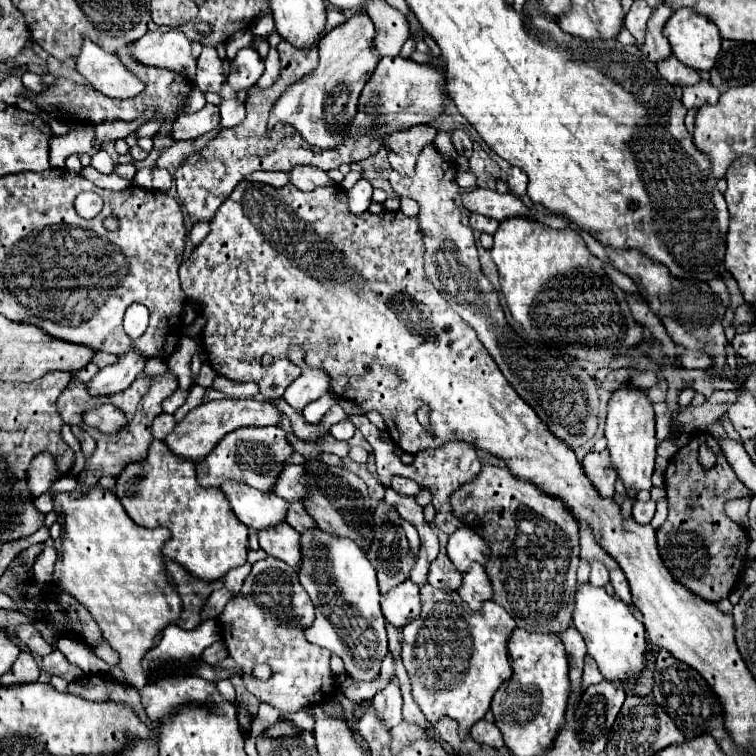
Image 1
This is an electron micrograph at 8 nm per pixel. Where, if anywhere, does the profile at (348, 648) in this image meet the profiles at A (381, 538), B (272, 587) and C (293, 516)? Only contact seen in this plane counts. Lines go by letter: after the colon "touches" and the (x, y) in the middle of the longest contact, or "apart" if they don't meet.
A: touches (373, 570)
B: touches (314, 615)
C: touches (308, 528)

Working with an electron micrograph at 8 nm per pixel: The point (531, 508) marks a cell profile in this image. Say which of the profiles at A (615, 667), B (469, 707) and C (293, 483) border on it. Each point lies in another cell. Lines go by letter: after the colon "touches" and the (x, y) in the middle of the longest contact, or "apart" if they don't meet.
A: touches (573, 605)
B: touches (506, 611)
C: apart

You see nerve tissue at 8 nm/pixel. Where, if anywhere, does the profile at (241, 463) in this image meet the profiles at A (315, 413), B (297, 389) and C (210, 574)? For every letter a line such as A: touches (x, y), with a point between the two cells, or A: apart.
A: apart
B: apart
C: touches (201, 484)

